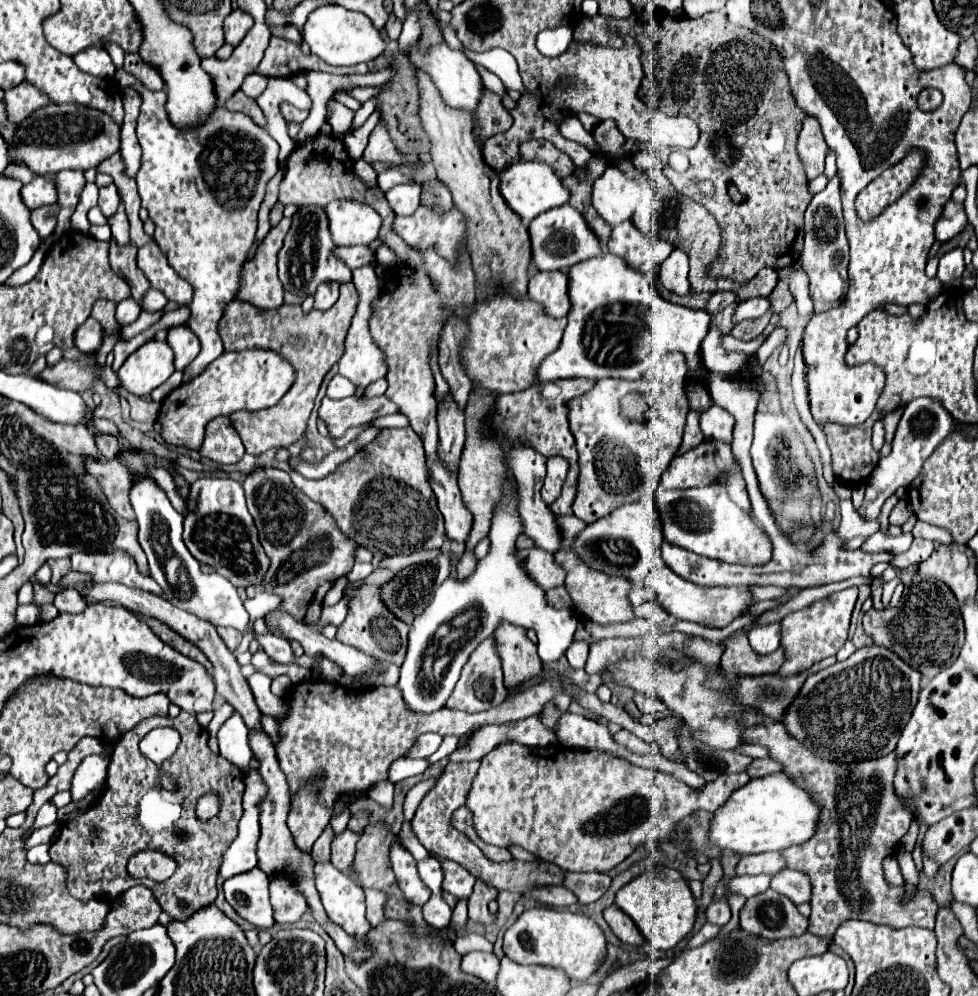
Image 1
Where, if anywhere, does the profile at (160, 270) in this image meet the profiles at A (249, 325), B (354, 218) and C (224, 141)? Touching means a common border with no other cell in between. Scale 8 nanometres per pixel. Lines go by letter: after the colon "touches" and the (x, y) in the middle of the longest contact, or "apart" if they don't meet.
A: apart
B: apart
C: touches (175, 270)

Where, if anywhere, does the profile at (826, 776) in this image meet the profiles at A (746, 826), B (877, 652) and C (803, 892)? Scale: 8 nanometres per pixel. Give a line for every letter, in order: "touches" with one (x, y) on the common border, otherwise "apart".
A: touches (813, 801)
B: touches (827, 758)
C: touches (809, 879)

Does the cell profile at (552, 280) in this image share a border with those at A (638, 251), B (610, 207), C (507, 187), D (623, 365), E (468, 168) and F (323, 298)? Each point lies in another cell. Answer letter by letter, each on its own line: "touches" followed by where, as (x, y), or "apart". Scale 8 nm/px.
A: apart
B: apart
C: apart
D: touches (568, 293)
E: touches (528, 282)
F: apart

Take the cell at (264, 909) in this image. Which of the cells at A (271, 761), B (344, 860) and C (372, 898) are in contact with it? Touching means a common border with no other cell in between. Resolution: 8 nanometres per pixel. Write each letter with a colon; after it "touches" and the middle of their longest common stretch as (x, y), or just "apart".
A: touches (264, 872)
B: apart
C: apart

